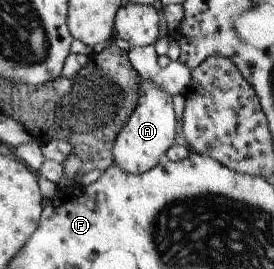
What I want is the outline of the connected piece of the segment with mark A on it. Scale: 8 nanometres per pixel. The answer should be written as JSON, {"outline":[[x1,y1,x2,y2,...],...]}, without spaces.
{"outline":[[140,80,137,103,124,126,118,131,111,148,113,162,124,172,137,175,150,170,159,158,172,146,176,134,176,122,172,111,172,97,154,81]]}

